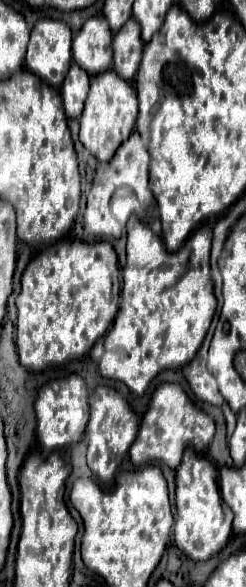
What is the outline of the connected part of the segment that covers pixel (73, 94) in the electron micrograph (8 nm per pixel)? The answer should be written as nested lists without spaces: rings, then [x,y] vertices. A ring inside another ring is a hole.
[[[73,64],[69,68],[67,80],[61,86],[61,98],[65,104],[67,118],[81,118],[81,112],[83,112],[83,106],[87,100],[87,92],[89,92],[89,76],[87,76],[87,72],[83,72],[83,68]]]

